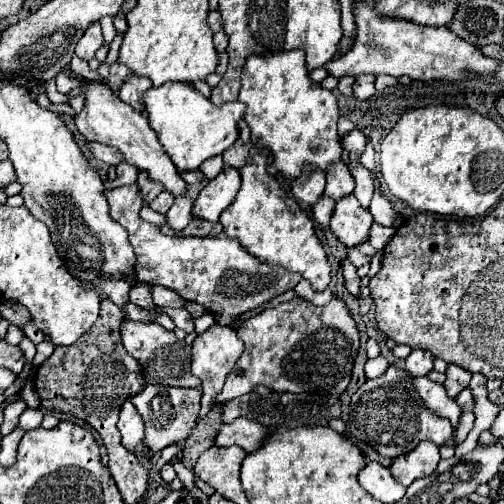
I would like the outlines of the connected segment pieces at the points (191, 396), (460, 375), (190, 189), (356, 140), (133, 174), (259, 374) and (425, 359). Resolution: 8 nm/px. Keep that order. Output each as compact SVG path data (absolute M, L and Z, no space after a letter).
M148 384L140 394L132 396L132 404L140 412L146 424L146 444L150 450L160 452L162 448L170 444L178 444L180 440L186 440L194 428L198 410L200 410L200 398L202 392L194 388L172 388L172 386L160 386L160 384Z
M448 364L448 370L446 370L446 382L444 382L444 388L448 392L448 396L456 398L464 388L468 388L470 384L470 378L472 378L472 372L456 366L456 364Z
M206 178L204 182L200 182L200 184L194 184L194 186L188 184L186 190L184 190L184 194L178 196L178 198L174 200L172 208L170 208L168 214L166 214L166 218L168 218L168 226L170 226L170 228L174 228L176 232L180 232L180 230L184 230L184 228L190 224L190 220L192 220L192 206L194 206L194 200L196 200L198 192L200 192L206 184L208 184L208 178Z
M352 130L352 132L344 138L344 148L346 148L348 152L362 154L364 148L366 148L366 142L368 142L368 138L366 138L360 130Z
M128 162L118 164L118 178L114 182L106 182L106 188L116 188L116 186L124 186L124 184L132 184L138 178L138 170L134 166L130 166Z
M334 296L326 306L312 306L304 298L294 298L276 308L266 308L242 322L236 330L244 342L244 352L234 364L216 402L238 398L254 386L264 384L274 392L316 392L342 394L350 382L360 336L346 304Z
M412 350L412 354L406 358L406 370L416 376L426 376L434 368L434 356L424 350Z

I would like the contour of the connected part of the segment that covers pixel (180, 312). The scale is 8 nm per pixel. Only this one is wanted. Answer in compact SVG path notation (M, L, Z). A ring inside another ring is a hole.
M160 308L160 310L172 318L172 322L174 322L176 328L184 330L186 334L194 332L194 320L190 318L190 314L184 308Z

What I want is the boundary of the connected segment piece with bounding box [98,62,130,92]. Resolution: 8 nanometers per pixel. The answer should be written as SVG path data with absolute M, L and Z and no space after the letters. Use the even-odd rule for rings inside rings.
M114 62L114 64L100 64L98 72L104 76L106 84L108 84L114 92L118 92L120 84L122 84L124 78L130 74L130 68L124 66L124 64L120 64L120 62Z

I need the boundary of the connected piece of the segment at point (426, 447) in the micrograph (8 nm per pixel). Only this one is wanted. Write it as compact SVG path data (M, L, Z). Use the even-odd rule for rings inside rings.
M424 440L412 452L396 456L392 460L390 472L402 486L408 488L414 480L430 476L436 470L438 462L440 462L438 446L428 442L428 440Z

